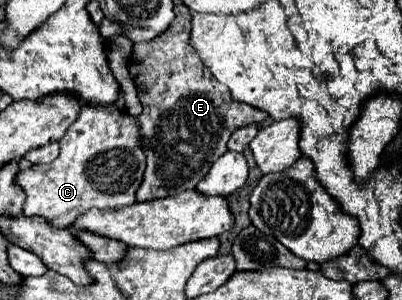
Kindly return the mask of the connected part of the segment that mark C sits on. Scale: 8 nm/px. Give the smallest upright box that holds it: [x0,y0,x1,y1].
[17,106,145,228]

